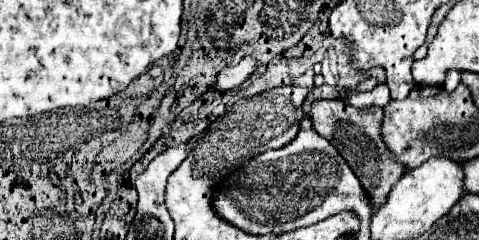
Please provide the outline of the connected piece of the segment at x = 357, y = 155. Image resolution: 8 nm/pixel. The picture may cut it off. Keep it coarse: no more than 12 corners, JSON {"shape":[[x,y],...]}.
{"shape":[[312,103],[312,127],[346,159],[372,211],[404,175],[380,107]]}

